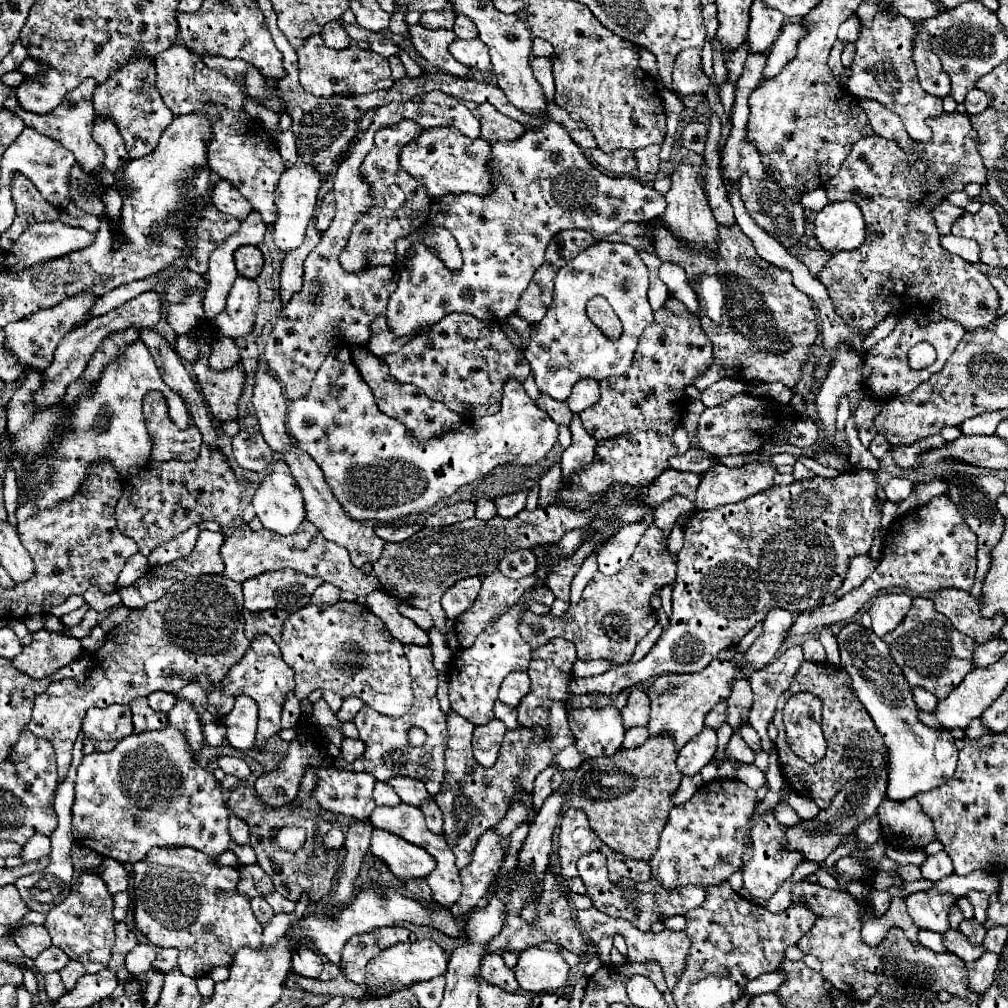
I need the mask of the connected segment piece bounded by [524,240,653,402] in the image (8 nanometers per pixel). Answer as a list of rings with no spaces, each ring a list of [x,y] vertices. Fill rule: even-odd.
[[[606,240],[596,242],[594,246],[578,254],[568,266],[564,266],[556,276],[552,306],[548,308],[544,320],[532,326],[530,344],[528,344],[528,350],[524,350],[524,356],[532,368],[532,376],[536,380],[538,390],[558,402],[564,402],[568,400],[568,394],[572,394],[572,386],[584,378],[604,380],[604,378],[624,374],[628,366],[632,366],[632,358],[634,358],[634,350],[636,350],[640,334],[653,322],[653,310],[650,308],[646,292],[648,292],[648,268],[638,256],[638,252],[632,250],[632,246],[628,244],[606,242]],[[594,296],[604,296],[614,308],[614,312],[618,312],[618,318],[622,320],[622,328],[624,328],[620,340],[616,342],[608,340],[586,316],[586,302]]]

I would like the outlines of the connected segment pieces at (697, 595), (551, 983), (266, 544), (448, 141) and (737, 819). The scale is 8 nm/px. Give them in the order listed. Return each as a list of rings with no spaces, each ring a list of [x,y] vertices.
[[[844,472],[834,480],[796,480],[790,486],[772,486],[736,504],[694,512],[690,522],[684,526],[684,546],[678,552],[678,574],[672,590],[668,628],[662,630],[658,642],[640,662],[612,666],[600,676],[574,678],[570,682],[572,696],[588,692],[610,696],[626,692],[652,676],[700,672],[718,656],[720,650],[736,646],[756,626],[756,622],[764,620],[772,608],[784,608],[794,614],[820,606],[820,598],[824,594],[834,594],[842,586],[850,560],[870,552],[872,534],[880,528],[882,516],[876,488],[878,484],[874,472]]]
[[[528,948],[518,956],[514,968],[516,980],[522,990],[542,994],[562,988],[568,980],[570,966],[558,952],[548,952],[540,948]]]
[[[304,520],[298,530],[290,536],[282,536],[270,530],[258,530],[252,532],[246,524],[236,528],[222,546],[222,560],[226,564],[224,576],[236,582],[244,582],[252,576],[258,576],[266,570],[280,570],[280,568],[292,568],[296,572],[304,572],[310,576],[320,576],[326,582],[336,584],[340,590],[354,592],[358,596],[368,596],[374,590],[380,590],[380,582],[372,576],[366,576],[360,568],[356,568],[350,558],[348,550],[344,546],[332,544],[324,538],[320,538],[320,530],[312,526],[312,522]]]
[[[432,128],[424,130],[416,142],[410,142],[400,152],[400,166],[412,176],[420,178],[420,184],[426,186],[432,198],[444,194],[478,194],[486,196],[492,184],[492,170],[488,168],[488,160],[492,154],[492,144],[486,140],[472,140],[452,128]]]
[[[718,778],[706,782],[688,802],[672,808],[668,824],[660,836],[660,846],[650,860],[652,878],[656,878],[666,890],[674,890],[680,886],[716,886],[726,882],[734,872],[742,868],[742,854],[750,838],[750,816],[756,810],[756,792],[750,790],[740,780],[726,780]]]

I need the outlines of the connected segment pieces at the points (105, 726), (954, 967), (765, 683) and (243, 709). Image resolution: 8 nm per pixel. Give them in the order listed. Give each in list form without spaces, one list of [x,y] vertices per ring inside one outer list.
[[[130,706],[92,708],[82,720],[82,734],[90,740],[122,740],[134,732]]]
[[[802,880],[792,886],[792,902],[804,902],[804,906],[808,906],[808,910],[816,914],[812,930],[804,934],[804,938],[800,938],[796,946],[804,954],[814,954],[822,962],[822,976],[850,1000],[868,1002],[868,998],[878,992],[878,986],[888,982],[888,974],[892,974],[898,980],[908,980],[936,994],[940,990],[946,990],[952,996],[966,1000],[968,1004],[980,1002],[982,994],[976,994],[968,988],[966,966],[954,954],[936,954],[920,944],[914,944],[904,936],[900,928],[888,930],[886,938],[874,948],[864,944],[860,938],[860,904],[852,894],[840,890],[826,890],[820,884]]]
[[[788,648],[780,658],[776,658],[774,662],[770,662],[768,666],[764,666],[762,670],[756,670],[750,674],[748,682],[750,688],[754,692],[754,706],[750,710],[750,726],[758,732],[758,736],[762,738],[762,750],[766,754],[774,752],[774,742],[768,738],[768,724],[774,716],[776,710],[776,702],[780,698],[780,694],[784,690],[790,688],[794,676],[798,674],[800,664],[804,662],[802,656],[802,648]]]
[[[248,696],[236,698],[232,712],[222,720],[222,724],[226,726],[226,740],[230,742],[230,746],[236,750],[252,748],[256,736],[256,722],[256,702],[252,702],[252,698]]]

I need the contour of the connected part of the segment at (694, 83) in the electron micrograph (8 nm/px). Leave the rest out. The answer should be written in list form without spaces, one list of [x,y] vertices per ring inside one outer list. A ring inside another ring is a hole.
[[[684,50],[678,54],[674,62],[674,90],[680,96],[690,96],[694,92],[706,92],[708,88],[708,76],[702,72],[700,64],[700,50]],[[696,58],[696,60],[692,60]]]

